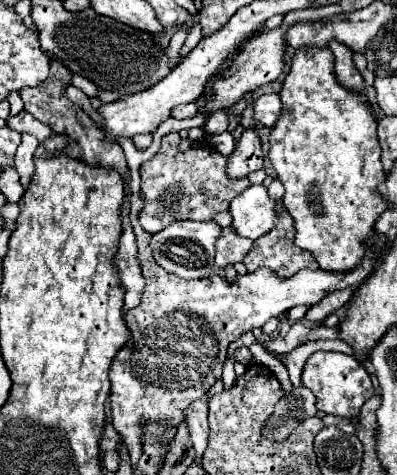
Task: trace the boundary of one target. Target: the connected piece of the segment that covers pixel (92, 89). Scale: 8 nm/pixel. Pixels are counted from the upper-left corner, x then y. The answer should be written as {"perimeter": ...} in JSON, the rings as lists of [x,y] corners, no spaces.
{"perimeter":[[[73,72],[70,75],[72,84],[81,89],[89,98],[97,98],[99,96],[101,90],[93,82]]]}

